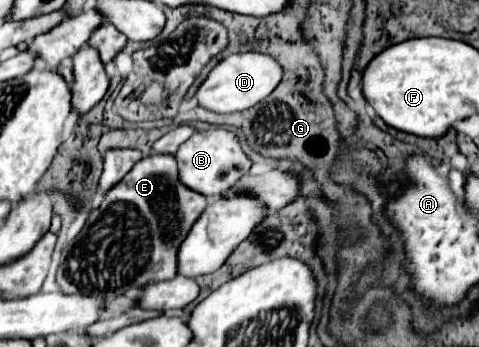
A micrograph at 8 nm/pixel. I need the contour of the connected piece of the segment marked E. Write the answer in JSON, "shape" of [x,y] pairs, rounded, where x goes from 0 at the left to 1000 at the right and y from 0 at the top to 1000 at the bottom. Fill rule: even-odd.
{"shape":[[[353,441],[294,458],[257,527],[223,550],[211,597],[194,602],[169,671],[132,718],[136,752],[115,793],[140,844],[211,850],[219,862],[257,850],[265,833],[349,810],[370,793],[370,723],[399,648],[432,597],[432,568],[390,545],[370,510],[370,464]]]}

